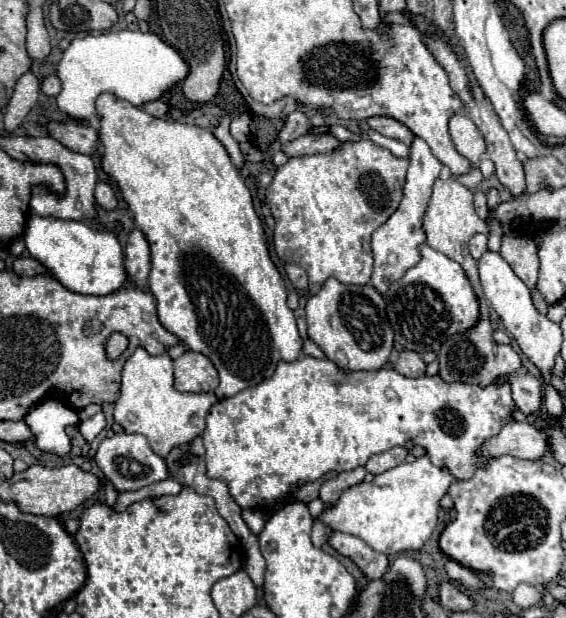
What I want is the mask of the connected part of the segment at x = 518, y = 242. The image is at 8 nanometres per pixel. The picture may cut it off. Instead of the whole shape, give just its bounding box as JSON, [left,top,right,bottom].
[499,224,548,314]

